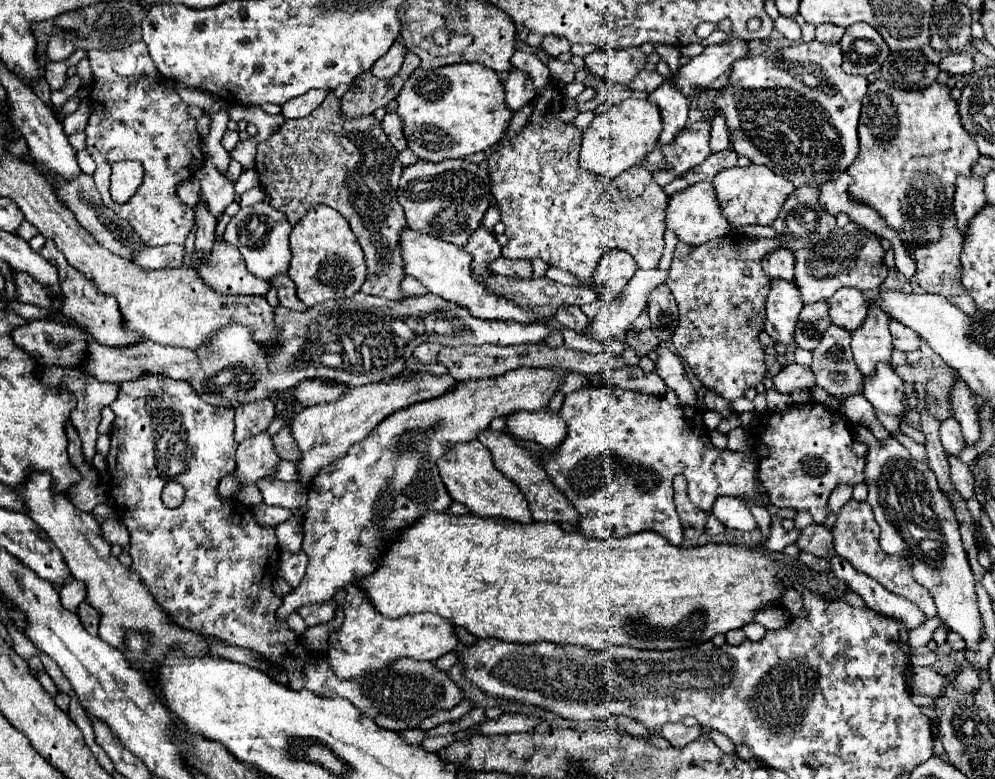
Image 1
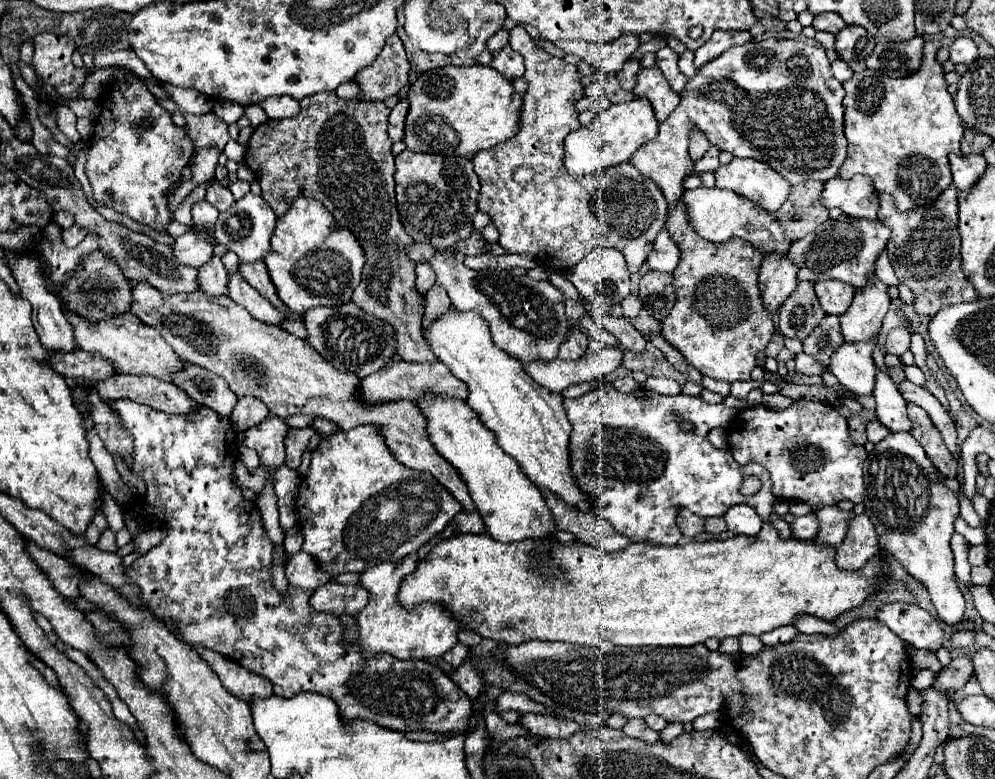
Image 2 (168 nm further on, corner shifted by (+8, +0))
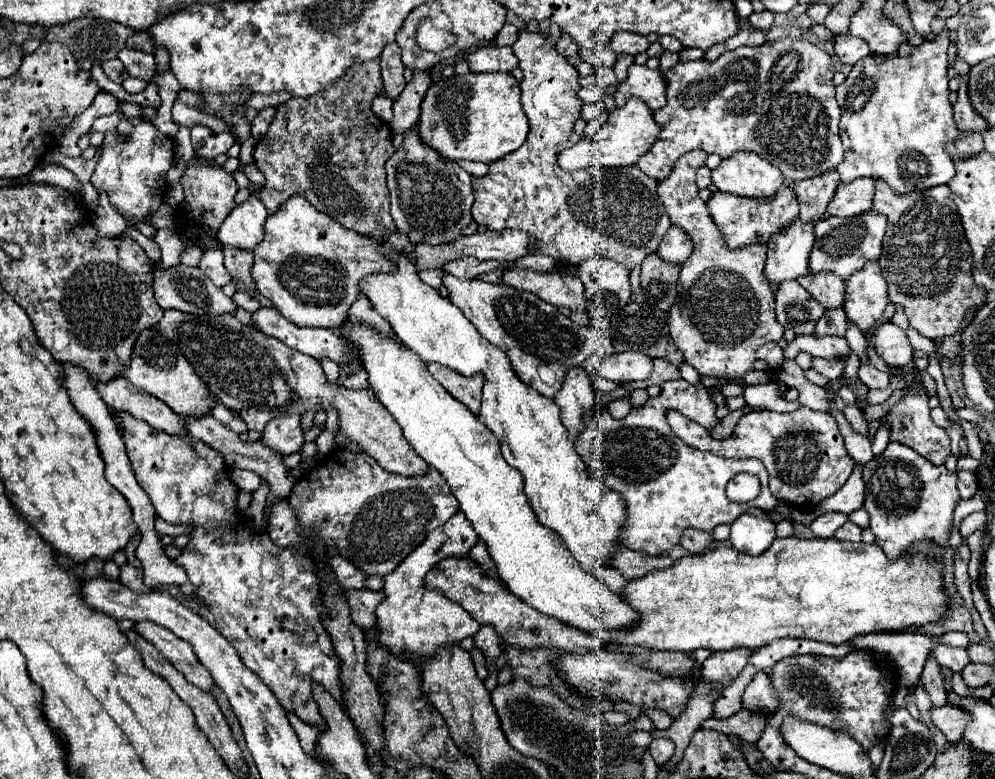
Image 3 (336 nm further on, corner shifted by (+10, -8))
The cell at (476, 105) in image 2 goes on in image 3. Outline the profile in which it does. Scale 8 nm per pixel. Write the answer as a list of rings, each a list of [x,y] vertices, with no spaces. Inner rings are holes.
[[[468,72],[462,76],[462,82],[458,74],[452,78],[442,78],[428,88],[416,128],[418,128],[420,140],[448,160],[478,160],[486,164],[496,162],[506,154],[518,150],[528,136],[528,118],[520,104],[520,84],[512,74]]]

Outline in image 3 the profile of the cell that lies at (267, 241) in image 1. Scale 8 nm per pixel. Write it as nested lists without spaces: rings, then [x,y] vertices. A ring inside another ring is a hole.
[[[250,196],[246,202],[236,206],[226,216],[226,220],[220,224],[216,232],[216,238],[224,246],[254,252],[264,238],[266,218],[268,218],[268,210],[260,202],[260,198]]]

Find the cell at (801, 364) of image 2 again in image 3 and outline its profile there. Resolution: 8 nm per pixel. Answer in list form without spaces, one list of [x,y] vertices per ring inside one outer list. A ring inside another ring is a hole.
[[[812,358],[812,370],[826,376],[828,380],[836,380],[844,372],[844,364],[838,364],[838,360],[824,360],[824,358]]]

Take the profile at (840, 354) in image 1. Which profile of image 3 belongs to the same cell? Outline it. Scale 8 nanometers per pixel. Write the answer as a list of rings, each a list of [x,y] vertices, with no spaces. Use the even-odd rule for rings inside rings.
[[[842,308],[826,310],[824,316],[816,322],[816,336],[844,336],[846,334],[846,314]]]

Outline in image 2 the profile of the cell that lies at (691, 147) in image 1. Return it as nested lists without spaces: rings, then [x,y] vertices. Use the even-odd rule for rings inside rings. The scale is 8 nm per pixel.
[[[766,38],[766,40],[754,40],[754,42],[748,42],[744,46],[732,46],[730,50],[726,50],[724,54],[720,54],[716,60],[710,60],[708,64],[704,64],[704,68],[698,68],[698,72],[688,80],[684,92],[680,94],[680,104],[676,106],[676,110],[672,112],[672,116],[668,116],[668,120],[660,122],[660,132],[654,140],[650,140],[648,144],[640,146],[630,162],[650,180],[654,180],[666,200],[668,200],[668,208],[672,210],[676,200],[682,196],[682,180],[684,176],[690,175],[694,172],[694,162],[688,155],[688,137],[692,128],[698,128],[700,132],[706,134],[706,138],[710,140],[712,146],[720,148],[720,150],[726,150],[730,152],[732,156],[738,156],[738,158],[754,158],[754,160],[760,160],[760,162],[766,162],[770,168],[774,168],[776,172],[780,172],[790,184],[800,184],[800,182],[806,182],[806,180],[820,180],[820,182],[828,182],[830,178],[836,178],[838,176],[838,168],[842,166],[842,162],[846,160],[846,138],[844,138],[844,106],[842,106],[842,100],[844,100],[844,88],[842,84],[832,76],[832,70],[830,70],[830,62],[826,58],[826,50],[824,48],[818,48],[818,46],[808,46],[800,40],[776,40],[776,38]]]

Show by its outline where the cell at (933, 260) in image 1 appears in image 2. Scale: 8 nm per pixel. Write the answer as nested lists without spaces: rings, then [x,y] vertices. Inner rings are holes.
[[[950,184],[942,196],[936,196],[932,204],[916,208],[916,212],[896,212],[892,196],[880,194],[878,220],[890,226],[892,236],[886,246],[890,264],[902,284],[906,284],[914,296],[914,312],[932,318],[940,308],[970,302],[978,298],[976,288],[966,280],[960,270],[960,234],[958,234],[958,196],[956,186]]]

